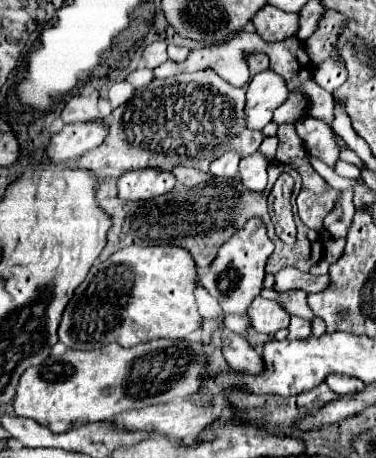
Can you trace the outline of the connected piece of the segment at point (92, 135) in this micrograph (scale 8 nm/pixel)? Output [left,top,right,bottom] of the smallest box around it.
[45,123,107,163]

